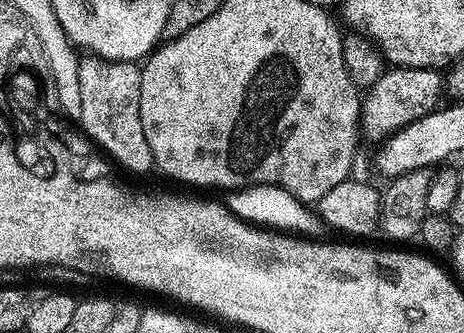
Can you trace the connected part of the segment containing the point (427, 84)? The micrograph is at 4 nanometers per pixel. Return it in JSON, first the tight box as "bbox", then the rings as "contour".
{"bbox":[362,66,446,139],"contour":[[[398,66],[385,69],[380,79],[367,87],[362,98],[362,134],[365,139],[383,139],[389,132],[405,122],[426,116],[441,105],[440,97],[446,94],[446,78],[439,69]]]}

